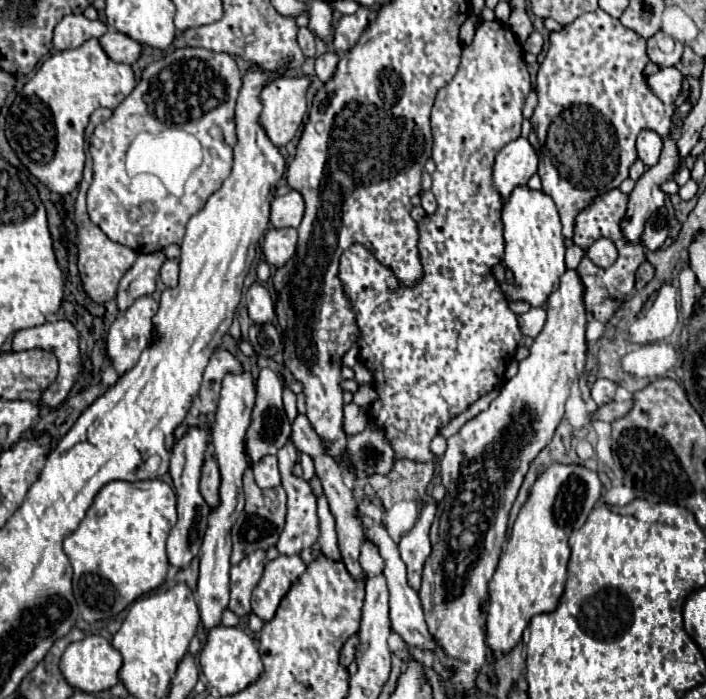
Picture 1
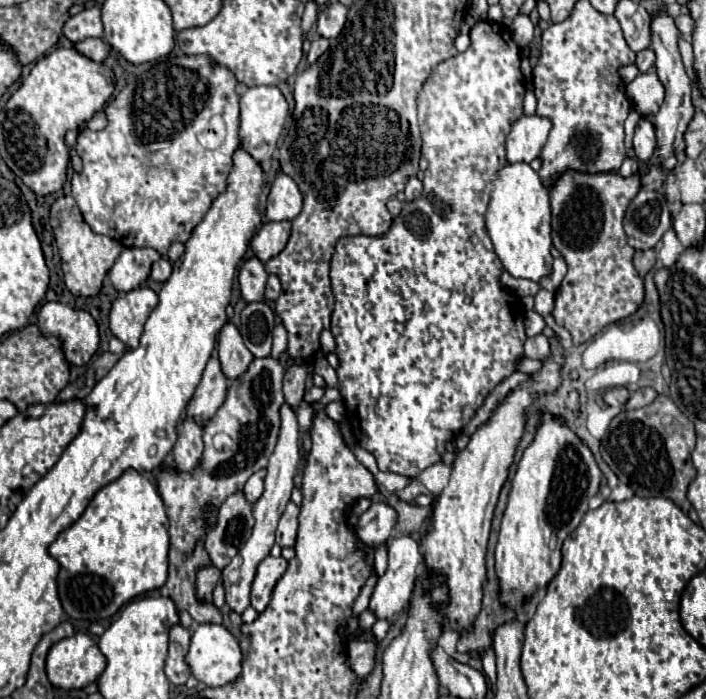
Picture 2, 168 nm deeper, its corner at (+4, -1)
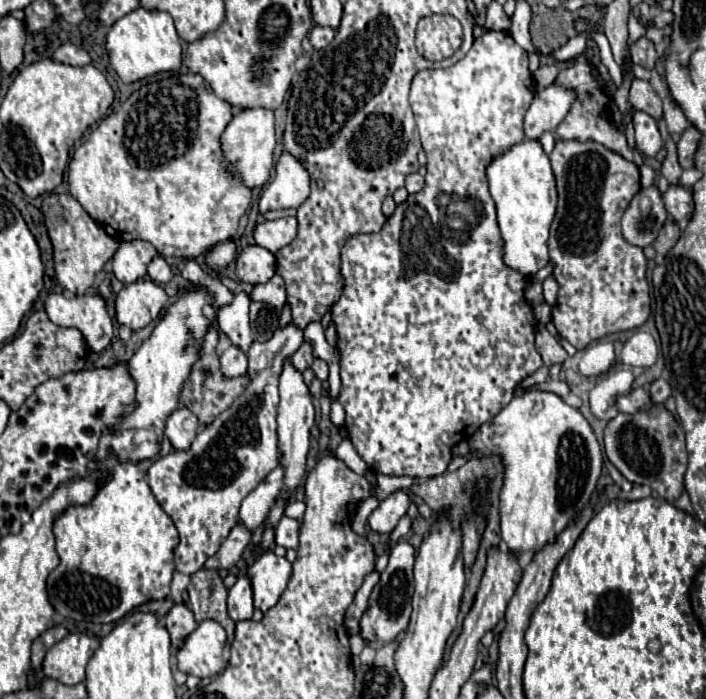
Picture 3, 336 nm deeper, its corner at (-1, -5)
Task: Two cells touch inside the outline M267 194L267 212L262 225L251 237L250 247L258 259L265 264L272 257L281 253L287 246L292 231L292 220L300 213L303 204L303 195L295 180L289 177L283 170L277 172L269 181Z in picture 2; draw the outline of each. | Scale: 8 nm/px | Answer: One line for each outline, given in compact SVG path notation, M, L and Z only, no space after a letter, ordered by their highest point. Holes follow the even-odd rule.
M283 170L277 172L269 181L267 194L268 221L293 220L300 213L303 195L295 180Z
M263 219L262 225L251 237L250 247L255 256L265 264L287 246L291 231L292 220L268 221Z

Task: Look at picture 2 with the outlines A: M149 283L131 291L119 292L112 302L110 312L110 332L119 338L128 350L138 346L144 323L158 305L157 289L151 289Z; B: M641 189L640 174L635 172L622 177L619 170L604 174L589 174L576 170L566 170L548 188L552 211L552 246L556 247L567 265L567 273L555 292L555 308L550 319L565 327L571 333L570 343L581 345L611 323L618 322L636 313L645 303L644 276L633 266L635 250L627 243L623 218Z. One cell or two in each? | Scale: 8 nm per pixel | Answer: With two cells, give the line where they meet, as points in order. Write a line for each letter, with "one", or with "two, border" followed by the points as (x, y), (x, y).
A: one
B: one

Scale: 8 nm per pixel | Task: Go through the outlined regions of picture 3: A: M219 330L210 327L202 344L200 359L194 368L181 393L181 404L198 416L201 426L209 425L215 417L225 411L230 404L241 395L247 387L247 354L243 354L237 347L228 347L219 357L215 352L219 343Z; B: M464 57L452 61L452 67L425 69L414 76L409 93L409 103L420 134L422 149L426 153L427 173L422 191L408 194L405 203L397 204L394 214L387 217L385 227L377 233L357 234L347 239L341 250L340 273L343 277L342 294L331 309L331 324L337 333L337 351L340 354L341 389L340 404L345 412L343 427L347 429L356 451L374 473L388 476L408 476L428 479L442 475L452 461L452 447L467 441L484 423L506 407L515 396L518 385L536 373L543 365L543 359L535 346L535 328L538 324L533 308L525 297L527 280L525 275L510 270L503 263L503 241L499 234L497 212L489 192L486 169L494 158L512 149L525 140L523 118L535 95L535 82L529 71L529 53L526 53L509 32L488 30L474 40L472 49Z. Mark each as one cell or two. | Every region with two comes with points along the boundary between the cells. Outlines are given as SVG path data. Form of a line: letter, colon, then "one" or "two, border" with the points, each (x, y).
A: two, border (219, 357), (218, 369), (224, 378), (228, 380), (240, 377), (243, 374), (245, 375)
B: one

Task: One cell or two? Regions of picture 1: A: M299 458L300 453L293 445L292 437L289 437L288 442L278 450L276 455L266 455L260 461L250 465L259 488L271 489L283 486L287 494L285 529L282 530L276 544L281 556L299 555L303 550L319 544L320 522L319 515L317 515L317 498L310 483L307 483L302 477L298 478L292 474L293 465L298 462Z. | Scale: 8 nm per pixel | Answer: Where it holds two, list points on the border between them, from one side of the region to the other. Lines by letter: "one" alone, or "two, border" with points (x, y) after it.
A: two, border (276, 454), (280, 473), (280, 485)

